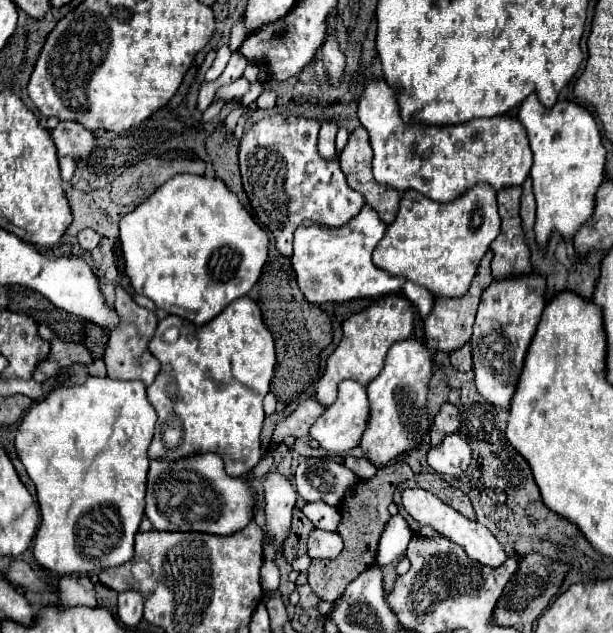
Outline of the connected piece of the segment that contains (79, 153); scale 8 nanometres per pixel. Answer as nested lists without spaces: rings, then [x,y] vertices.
[[[61,121],[51,135],[59,157],[87,157],[95,147],[95,135],[75,121]]]

